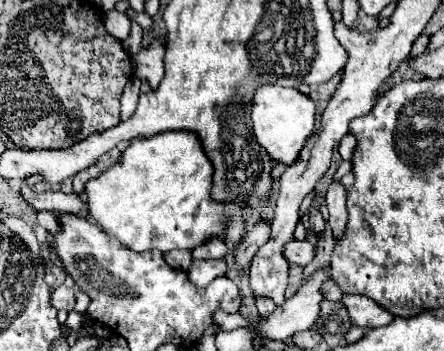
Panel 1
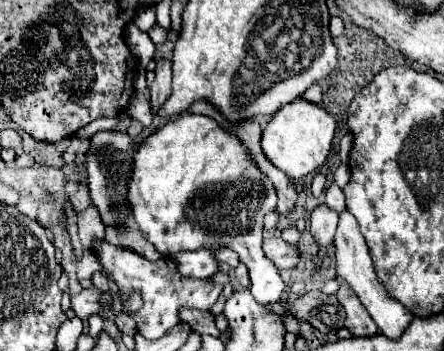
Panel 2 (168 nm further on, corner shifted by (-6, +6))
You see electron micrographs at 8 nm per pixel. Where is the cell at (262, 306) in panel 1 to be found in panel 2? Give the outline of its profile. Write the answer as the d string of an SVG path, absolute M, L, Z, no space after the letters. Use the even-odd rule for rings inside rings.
M184 114L166 122L160 130L150 132L136 148L134 168L128 180L126 206L136 220L140 232L164 256L174 256L182 250L200 250L228 246L238 252L240 260L250 270L250 292L258 304L280 302L284 282L276 266L262 254L262 218L276 210L276 192L272 182L246 158L240 140L226 134L212 118Z

